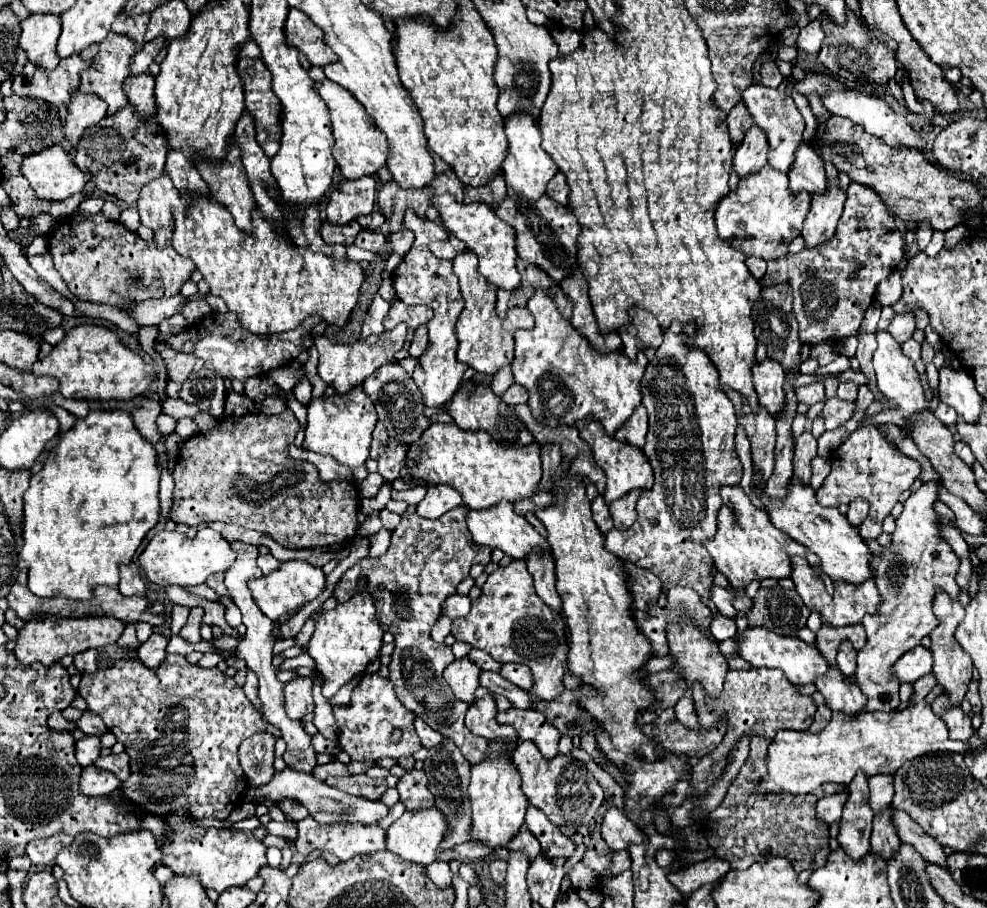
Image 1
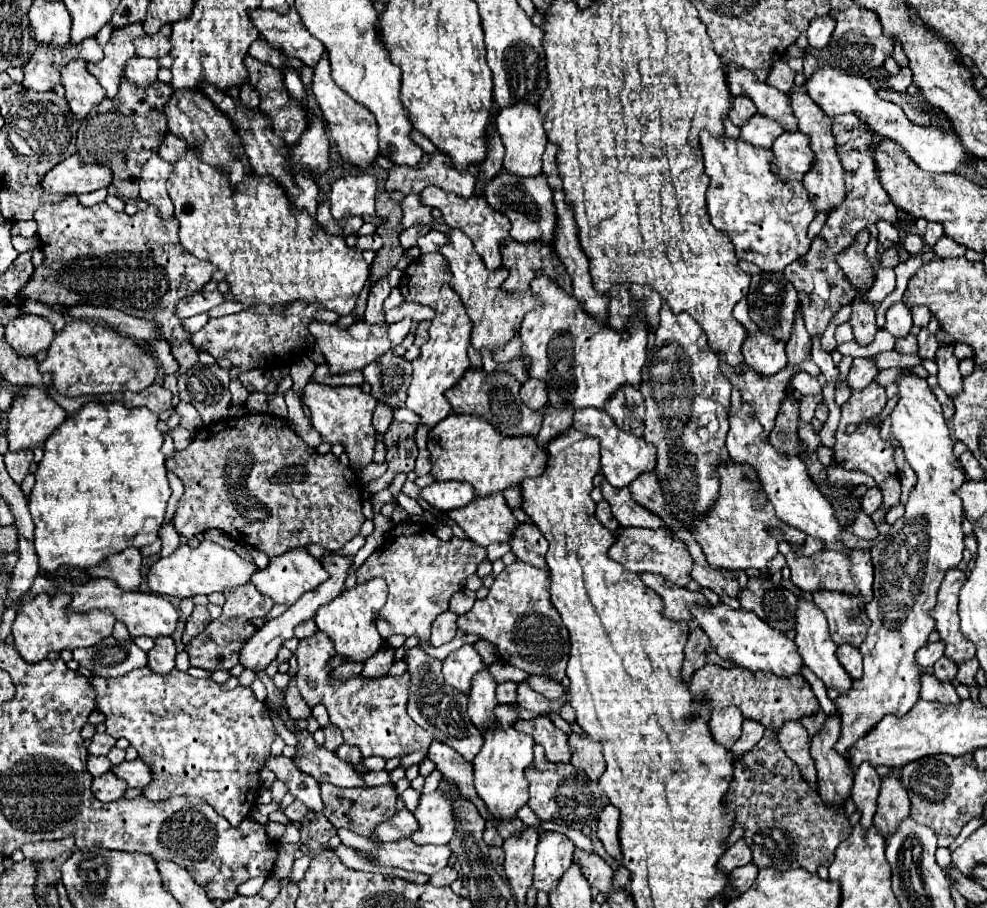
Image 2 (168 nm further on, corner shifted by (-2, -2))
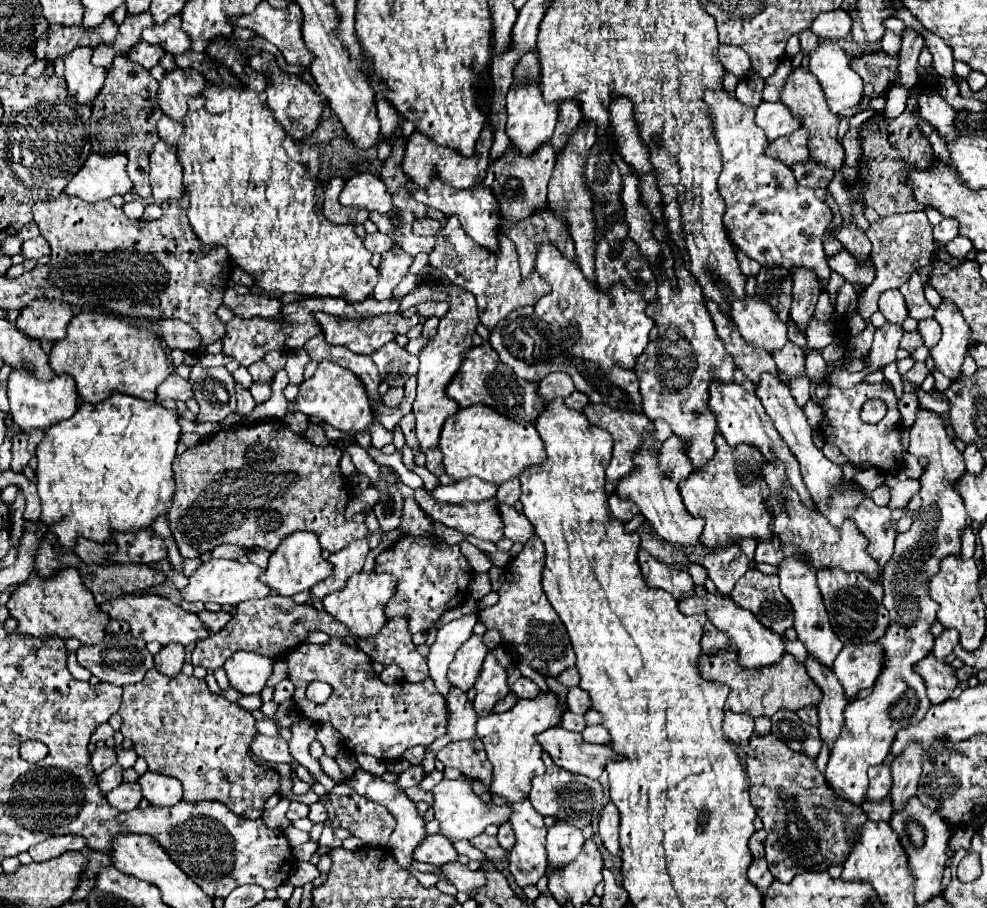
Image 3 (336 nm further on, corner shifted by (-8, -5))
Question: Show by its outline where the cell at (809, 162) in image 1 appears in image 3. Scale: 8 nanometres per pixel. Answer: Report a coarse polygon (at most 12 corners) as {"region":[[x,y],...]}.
{"region":[[808,130],[770,142],[766,152],[792,168],[808,160]]}

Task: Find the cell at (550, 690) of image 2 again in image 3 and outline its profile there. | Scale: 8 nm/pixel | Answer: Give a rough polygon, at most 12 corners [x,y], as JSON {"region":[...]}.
{"region":[[568,688],[566,704],[570,712],[584,714],[590,698],[582,688]]}

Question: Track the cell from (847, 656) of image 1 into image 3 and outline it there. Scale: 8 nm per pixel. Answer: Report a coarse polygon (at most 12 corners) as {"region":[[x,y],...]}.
{"region":[[846,644],[834,674],[854,698],[882,670],[878,644]]}

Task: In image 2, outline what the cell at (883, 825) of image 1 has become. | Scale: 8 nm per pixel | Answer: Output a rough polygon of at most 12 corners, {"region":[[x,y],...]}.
{"region":[[900,769],[882,779],[874,823],[884,837],[910,815]]}

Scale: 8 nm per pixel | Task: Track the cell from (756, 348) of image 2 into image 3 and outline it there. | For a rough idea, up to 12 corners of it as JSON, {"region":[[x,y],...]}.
{"region":[[758,296],[732,298],[742,338],[768,354],[788,328]]}

